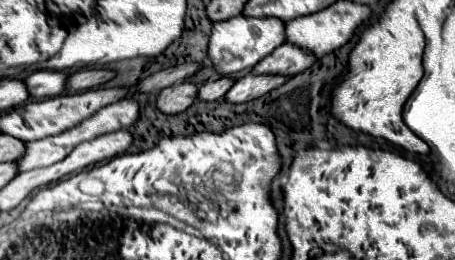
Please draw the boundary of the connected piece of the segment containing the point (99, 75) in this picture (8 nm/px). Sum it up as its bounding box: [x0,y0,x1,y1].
[68,69,116,91]

